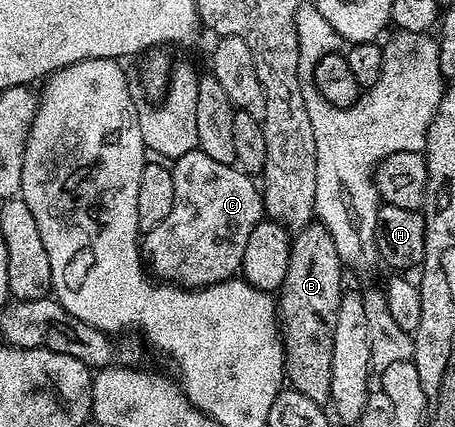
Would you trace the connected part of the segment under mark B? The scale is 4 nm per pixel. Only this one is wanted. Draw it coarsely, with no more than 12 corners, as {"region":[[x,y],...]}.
{"region":[[323,225],[292,238],[277,293],[286,380],[331,397],[345,267]]}

